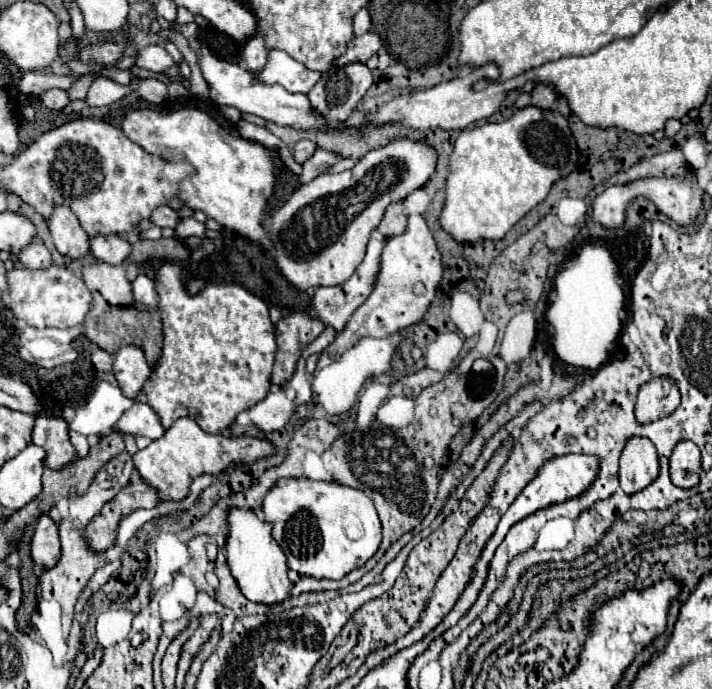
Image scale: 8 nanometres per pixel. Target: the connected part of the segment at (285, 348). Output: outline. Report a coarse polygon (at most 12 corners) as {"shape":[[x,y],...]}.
{"shape":[[307,313],[275,325],[277,353],[271,383],[281,387],[297,369],[301,351],[325,325]]}

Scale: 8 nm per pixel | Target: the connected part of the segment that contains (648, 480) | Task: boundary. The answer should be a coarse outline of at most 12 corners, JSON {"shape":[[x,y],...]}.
{"shape":[[631,437],[619,459],[621,489],[639,493],[659,477],[657,449]]}

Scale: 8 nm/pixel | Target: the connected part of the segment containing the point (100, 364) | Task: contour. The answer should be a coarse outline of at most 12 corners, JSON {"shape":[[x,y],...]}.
{"shape":[[97,349],[93,365],[97,371],[113,369],[113,355]]}

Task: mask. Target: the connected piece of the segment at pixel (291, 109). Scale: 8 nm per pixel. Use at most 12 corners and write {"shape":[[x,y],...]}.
{"shape":[[197,55],[217,105],[293,129],[363,129],[355,109],[327,123],[307,95],[267,85],[237,63]]}

